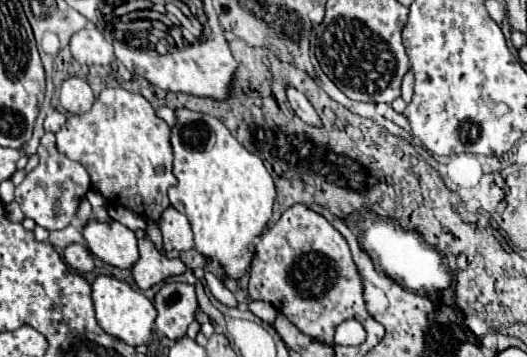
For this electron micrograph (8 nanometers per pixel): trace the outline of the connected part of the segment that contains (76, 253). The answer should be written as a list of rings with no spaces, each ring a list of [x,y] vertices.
[[[72,243],[64,249],[64,259],[66,263],[76,269],[78,273],[88,273],[94,269],[94,259],[90,255],[90,251],[84,247],[84,245],[78,245],[78,243]]]

